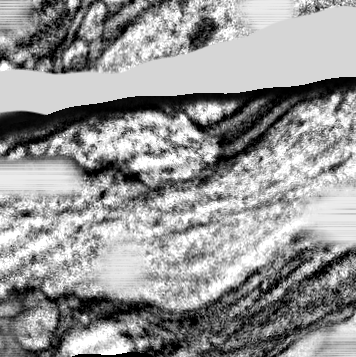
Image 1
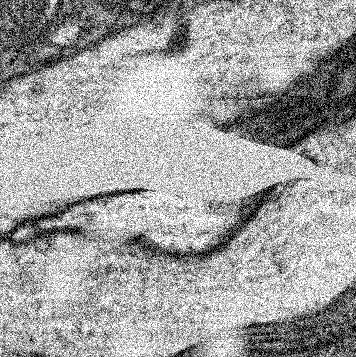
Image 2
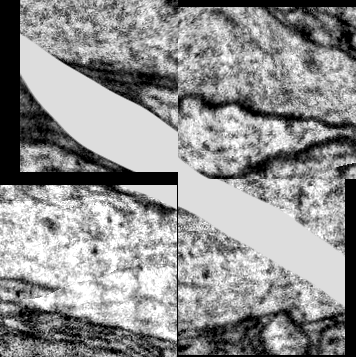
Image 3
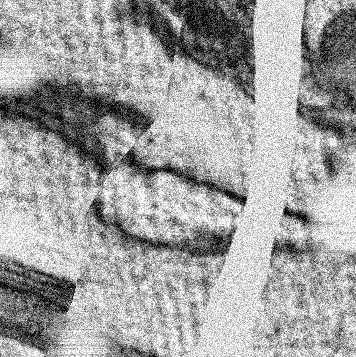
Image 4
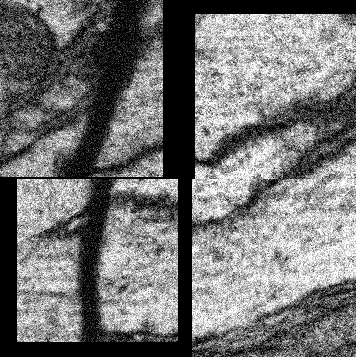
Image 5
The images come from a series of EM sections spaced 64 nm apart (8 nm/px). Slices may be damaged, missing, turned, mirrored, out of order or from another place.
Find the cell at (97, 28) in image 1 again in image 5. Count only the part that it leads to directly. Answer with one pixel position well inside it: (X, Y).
(63, 95)

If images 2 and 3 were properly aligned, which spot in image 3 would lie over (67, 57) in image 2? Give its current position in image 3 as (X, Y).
(275, 20)

